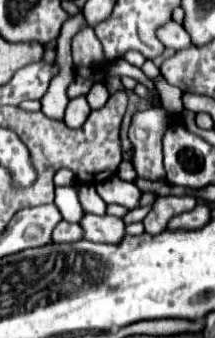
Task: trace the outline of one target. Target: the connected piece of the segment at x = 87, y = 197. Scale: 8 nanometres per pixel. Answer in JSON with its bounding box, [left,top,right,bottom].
[75,184,105,214]

